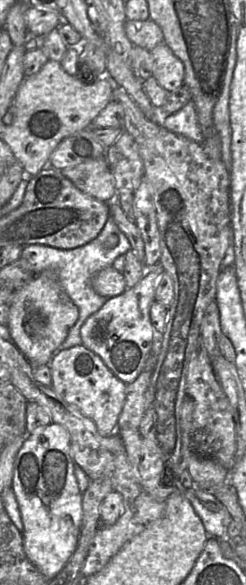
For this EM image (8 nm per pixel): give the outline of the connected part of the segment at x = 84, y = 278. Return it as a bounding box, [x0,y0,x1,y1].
[21,215,131,351]

